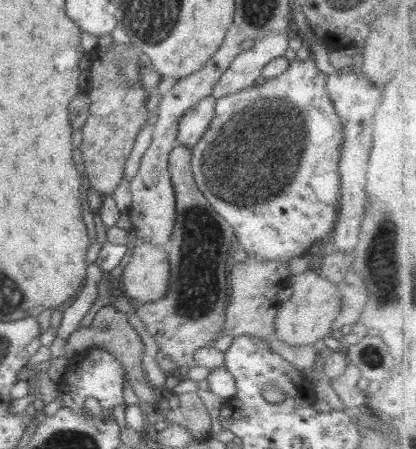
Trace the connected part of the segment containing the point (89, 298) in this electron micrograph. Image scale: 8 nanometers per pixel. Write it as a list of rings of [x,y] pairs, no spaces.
[[[95,262],[89,263],[86,267],[86,279],[84,288],[78,294],[75,301],[62,313],[57,336],[50,345],[51,360],[54,357],[63,357],[65,340],[72,332],[80,328],[81,321],[96,301],[98,294],[97,284],[102,278],[101,269]]]

